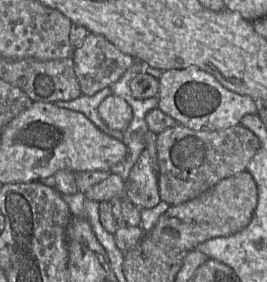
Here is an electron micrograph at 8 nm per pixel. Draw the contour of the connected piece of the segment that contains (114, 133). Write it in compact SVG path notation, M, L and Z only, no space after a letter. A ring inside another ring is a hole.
M106 87L93 95L80 95L78 98L70 101L57 101L56 105L61 108L83 113L91 122L93 122L101 131L116 139L122 140L123 131L110 128L101 118L98 112L100 103L109 95L113 94L110 87Z

